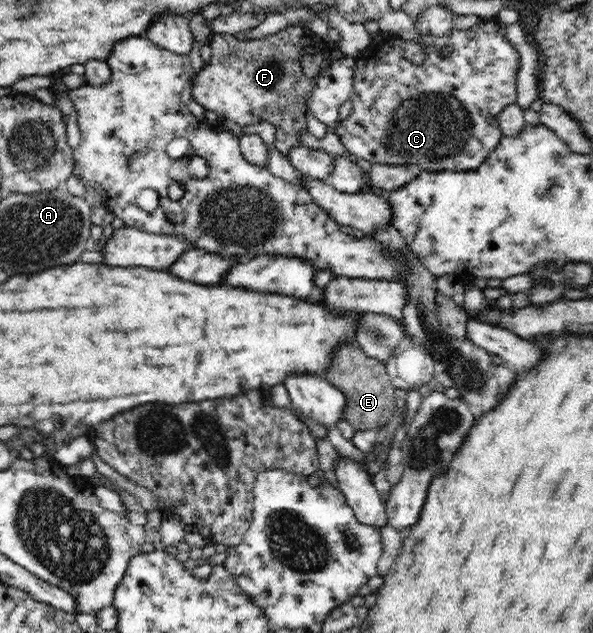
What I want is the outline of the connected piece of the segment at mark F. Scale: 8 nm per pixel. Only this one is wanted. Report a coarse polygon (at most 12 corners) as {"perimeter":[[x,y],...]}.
{"perimeter":[[302,25],[213,34],[190,81],[205,110],[272,123],[286,155],[308,131],[300,59],[335,47]]}

